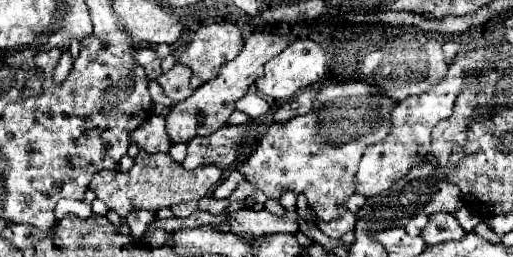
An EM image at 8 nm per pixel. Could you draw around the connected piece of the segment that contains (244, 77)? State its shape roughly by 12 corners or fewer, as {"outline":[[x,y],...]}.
{"outline":[[251,33],[219,75],[167,113],[171,143],[227,123],[291,37]]}

